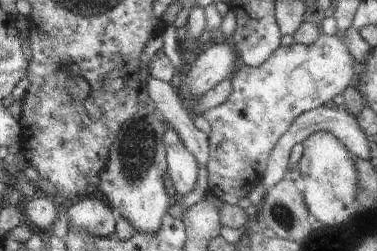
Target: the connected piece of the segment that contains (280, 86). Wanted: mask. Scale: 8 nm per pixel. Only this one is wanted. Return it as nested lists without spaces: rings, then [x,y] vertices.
[[[325,33],[310,45],[294,43],[289,46],[278,46],[258,67],[239,64],[230,78],[232,91],[228,99],[223,104],[201,113],[211,125],[210,133],[207,135],[209,137],[208,193],[230,205],[236,205],[241,197],[248,196],[249,192],[263,181],[265,173],[258,171],[267,169],[266,161],[268,155],[271,155],[270,151],[274,151],[279,139],[294,125],[295,119],[300,114],[332,103],[336,95],[345,92],[350,81],[355,81],[358,69],[344,40]]]

